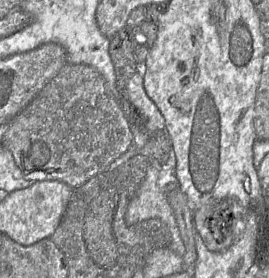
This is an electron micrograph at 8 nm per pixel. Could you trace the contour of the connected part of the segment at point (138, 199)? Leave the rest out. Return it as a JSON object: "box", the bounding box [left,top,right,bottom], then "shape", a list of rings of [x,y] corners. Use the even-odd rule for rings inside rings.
{"box":[124,166,186,258],"shape":[[[149,166],[144,180],[127,205],[124,223],[134,227],[148,220],[161,221],[170,233],[171,251],[183,258],[186,248],[168,202],[167,193],[158,186],[159,172],[155,167]]]}

